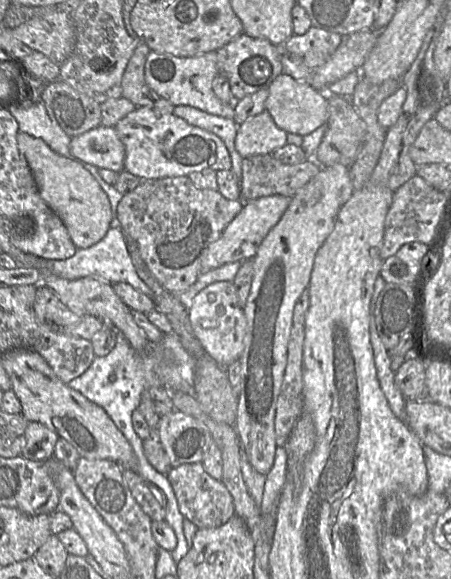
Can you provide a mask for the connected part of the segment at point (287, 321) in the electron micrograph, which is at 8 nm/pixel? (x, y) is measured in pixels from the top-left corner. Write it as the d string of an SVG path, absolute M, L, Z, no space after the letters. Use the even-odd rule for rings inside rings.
M342 164L322 167L317 175L291 197L288 208L279 222L263 239L252 259L254 275L250 293L243 309L246 317L246 334L245 347L239 357L242 368L234 427L248 461L257 472L264 476L269 473L274 464L278 447L274 420L287 365L287 349L293 325L294 306L304 289L308 288L317 250L334 229L338 211L349 200L353 192L348 167Z

